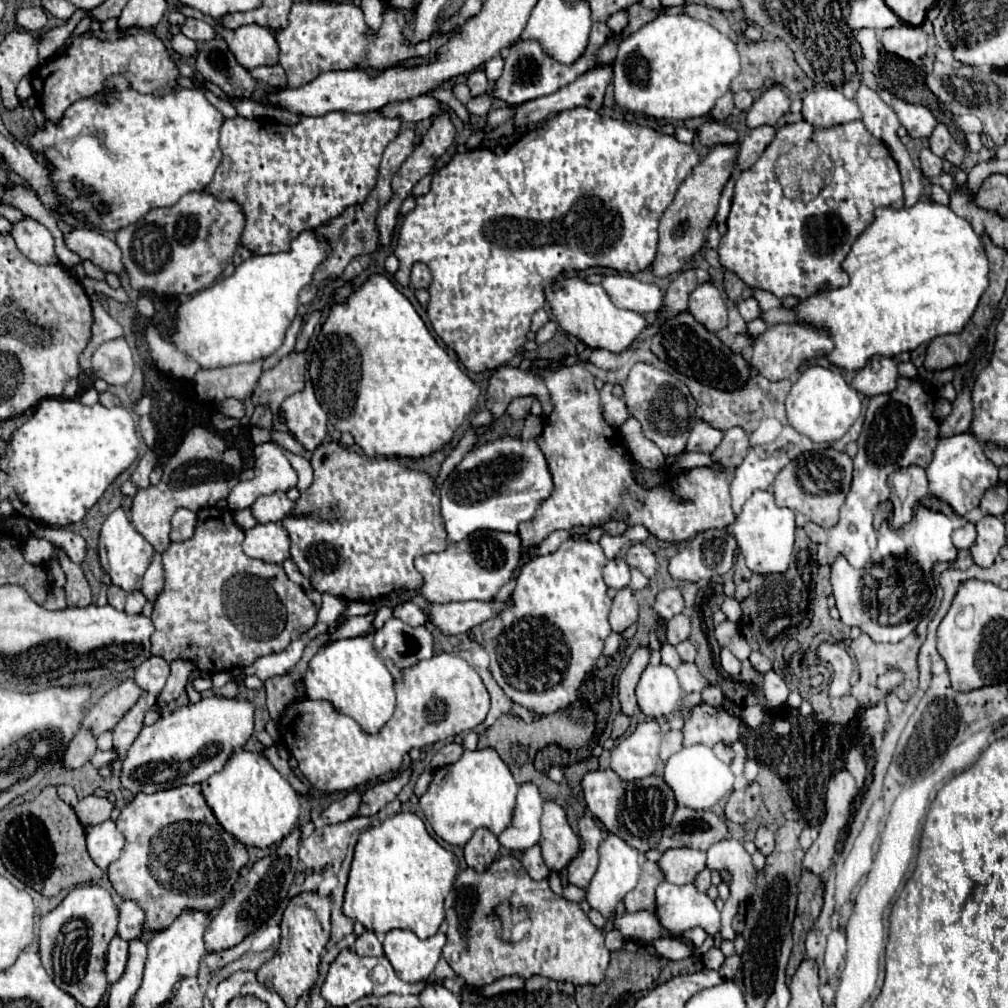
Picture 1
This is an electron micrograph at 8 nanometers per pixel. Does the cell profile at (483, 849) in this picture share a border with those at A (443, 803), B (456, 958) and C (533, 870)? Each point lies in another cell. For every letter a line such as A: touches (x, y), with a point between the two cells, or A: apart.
A: touches (478, 828)
B: touches (485, 869)
C: apart

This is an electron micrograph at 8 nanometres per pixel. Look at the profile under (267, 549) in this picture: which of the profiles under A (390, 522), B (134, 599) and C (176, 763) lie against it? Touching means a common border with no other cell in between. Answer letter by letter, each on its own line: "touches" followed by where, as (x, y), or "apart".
A: touches (288, 537)
B: apart
C: apart

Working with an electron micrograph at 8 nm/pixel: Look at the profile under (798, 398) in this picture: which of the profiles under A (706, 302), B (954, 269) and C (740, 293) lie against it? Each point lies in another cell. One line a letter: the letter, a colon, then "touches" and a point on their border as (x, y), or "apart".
A: apart
B: touches (836, 368)
C: apart

